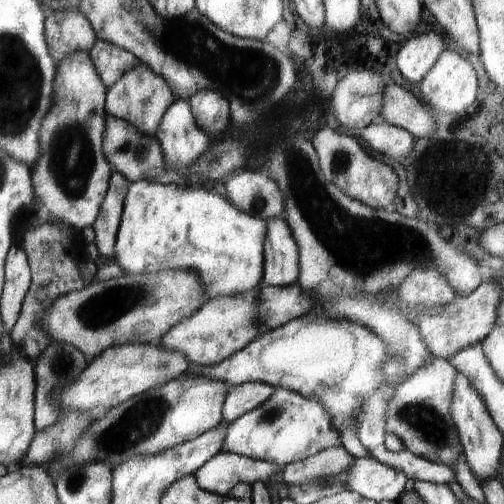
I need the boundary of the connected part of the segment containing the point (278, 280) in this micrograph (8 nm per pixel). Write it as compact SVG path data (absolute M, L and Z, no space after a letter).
M279 218L268 219L268 236L264 246L262 283L285 287L299 280L299 245L290 225Z

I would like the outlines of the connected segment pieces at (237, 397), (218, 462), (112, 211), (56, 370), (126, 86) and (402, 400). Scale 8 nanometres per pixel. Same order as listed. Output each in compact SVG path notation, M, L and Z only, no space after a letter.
M245 382L231 385L225 406L225 420L234 422L244 413L253 411L273 395L274 387L261 382Z
M222 451L208 461L196 476L207 491L226 496L238 483L249 485L258 481L266 483L284 468L276 462L251 459L232 451Z
M120 171L112 175L111 190L104 201L103 211L95 222L98 250L108 262L117 256L117 240L123 221L126 197L129 193L131 180Z
M58 339L52 341L50 346L38 357L36 370L36 430L39 432L46 427L55 425L63 415L63 410L60 408L61 402L54 402L55 393L60 393L66 389L73 381L78 381L83 375L83 372L89 366L87 356L79 351L70 343L61 343Z
M142 63L128 71L116 84L111 86L107 96L108 112L114 117L120 117L137 126L143 133L157 136L164 115L167 114L172 103L175 103L173 89L165 76Z
M435 357L431 363L420 367L416 374L395 386L394 394L388 402L384 433L398 436L406 451L413 452L417 457L424 457L450 467L462 451L459 432L451 417L456 380L457 370L448 359Z

